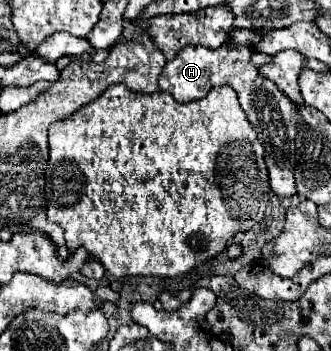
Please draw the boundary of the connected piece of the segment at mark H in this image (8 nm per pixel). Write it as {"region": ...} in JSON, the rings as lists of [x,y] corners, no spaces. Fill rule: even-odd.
{"region":[[[223,44],[215,50],[209,50],[205,46],[185,46],[177,52],[177,56],[171,62],[163,66],[159,86],[161,90],[169,92],[177,102],[199,100],[207,96],[209,88],[215,86],[231,86],[237,92],[241,108],[245,110],[247,120],[257,132],[259,142],[265,146],[265,162],[269,168],[269,182],[273,192],[279,198],[295,196],[295,136],[301,118],[297,106],[275,86],[275,82],[263,78],[257,72],[257,66],[251,64],[251,50],[247,46]]]}

